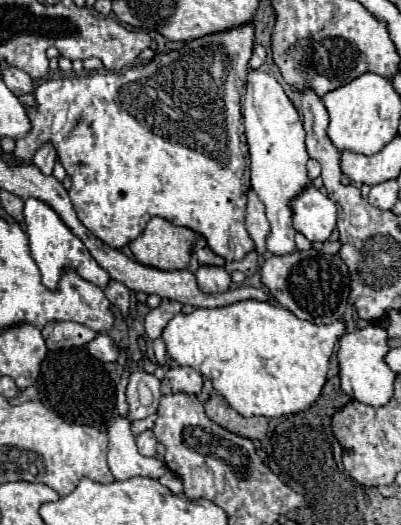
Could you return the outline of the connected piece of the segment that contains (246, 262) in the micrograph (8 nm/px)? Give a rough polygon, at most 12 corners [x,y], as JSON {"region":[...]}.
{"region":[[252,250],[240,262],[226,262],[228,272],[246,276],[258,270],[258,254]]}

